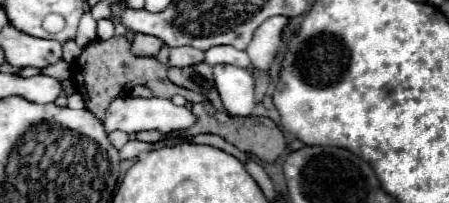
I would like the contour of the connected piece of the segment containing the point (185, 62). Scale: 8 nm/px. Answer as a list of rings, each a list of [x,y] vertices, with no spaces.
[[[173,47],[169,53],[171,67],[193,67],[195,63],[205,61],[205,51],[199,51],[195,47]]]

